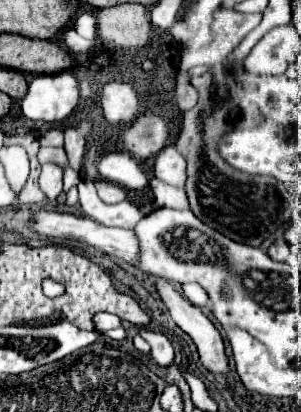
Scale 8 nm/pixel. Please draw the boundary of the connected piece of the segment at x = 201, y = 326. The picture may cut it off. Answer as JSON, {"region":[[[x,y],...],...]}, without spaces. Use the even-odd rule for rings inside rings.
{"region":[[[158,279],[158,293],[162,301],[166,303],[174,323],[192,337],[194,345],[198,347],[200,361],[208,371],[214,373],[226,373],[228,361],[224,353],[222,335],[218,329],[210,323],[210,319],[192,303],[188,303],[168,281]]]}

